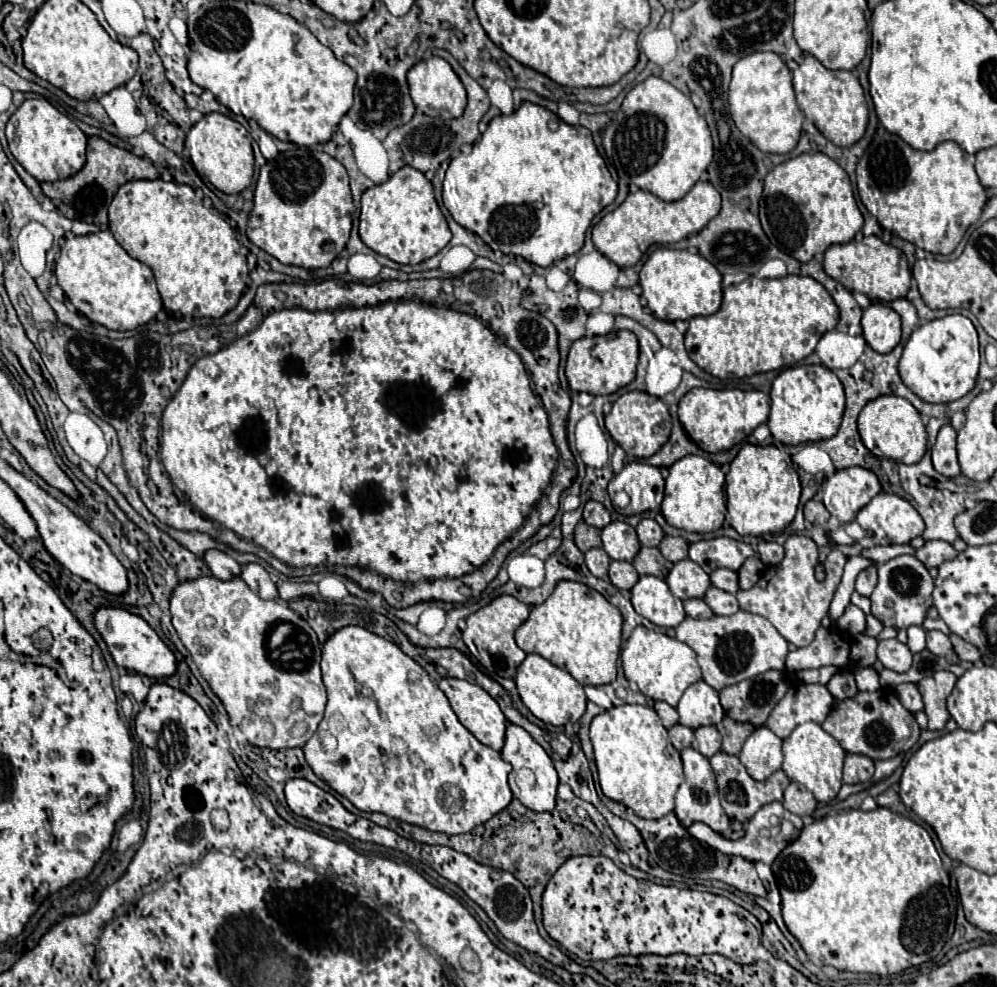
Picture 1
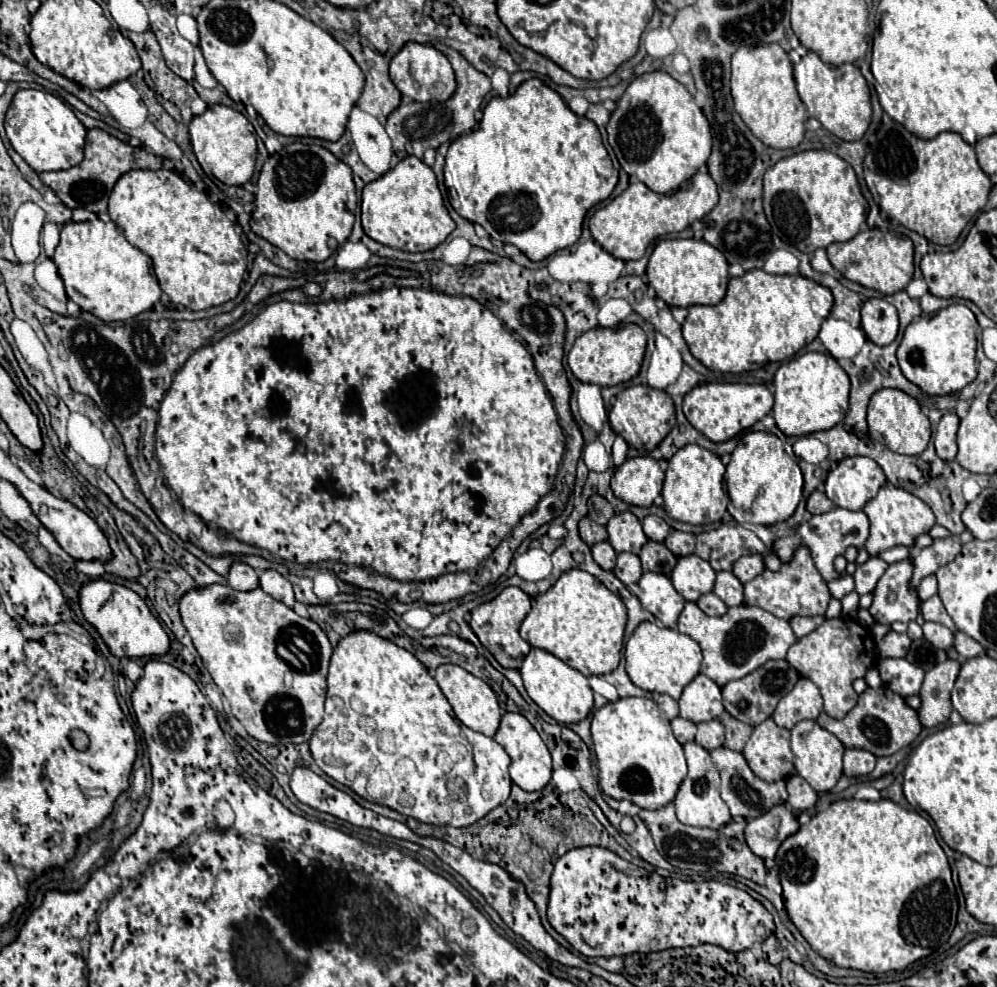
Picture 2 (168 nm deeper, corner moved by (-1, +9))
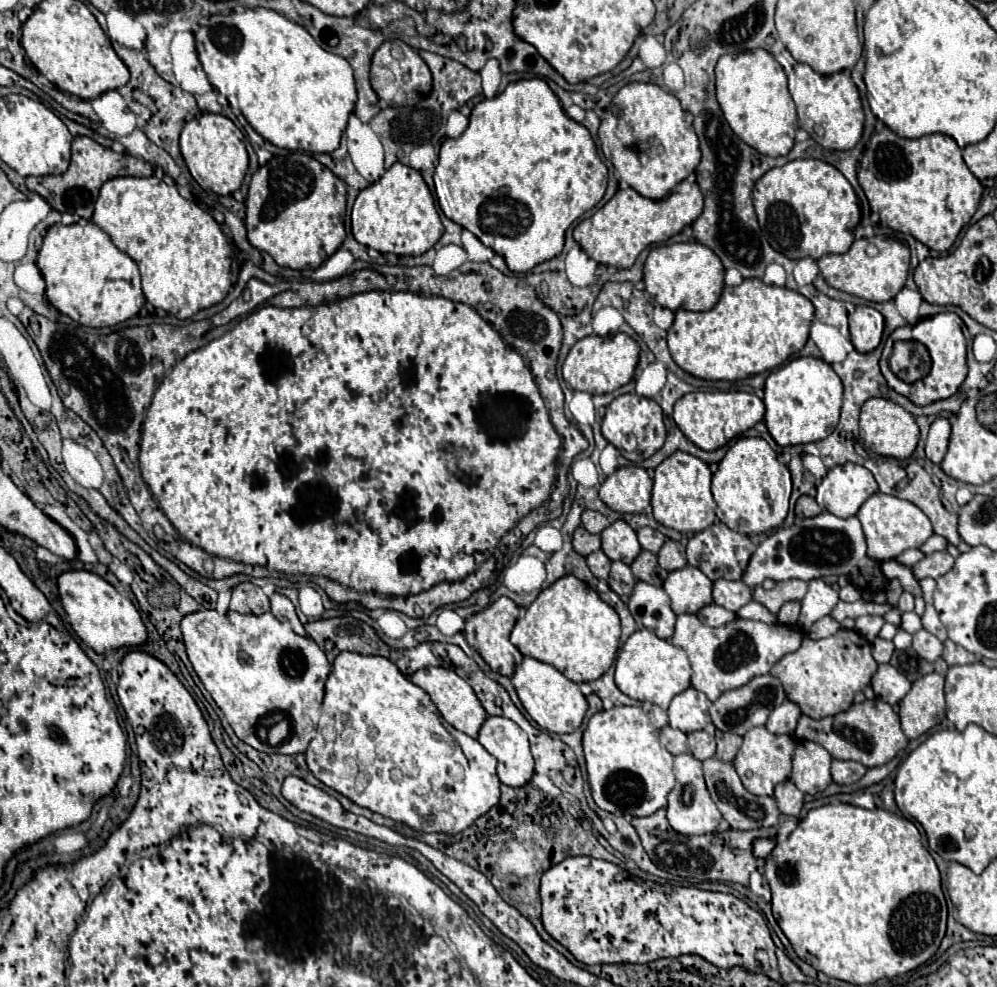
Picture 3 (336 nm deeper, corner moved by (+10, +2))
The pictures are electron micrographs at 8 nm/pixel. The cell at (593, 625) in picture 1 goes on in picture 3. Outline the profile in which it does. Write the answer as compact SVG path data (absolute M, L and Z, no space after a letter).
M562 576L550 588L542 590L538 598L526 608L524 616L516 622L510 642L530 658L546 662L558 668L568 680L582 684L600 678L616 660L616 652L620 648L620 618L612 606L608 606L588 584L578 580L576 576Z

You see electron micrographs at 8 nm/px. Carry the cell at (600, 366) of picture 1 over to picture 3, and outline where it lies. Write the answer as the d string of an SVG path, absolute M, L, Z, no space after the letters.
M614 334L608 338L600 338L600 336L586 336L582 340L578 340L562 366L562 376L564 382L572 388L572 390L580 390L580 392L588 392L588 394L606 394L606 392L614 392L616 388L628 384L634 376L636 370L636 362L640 356L640 348L638 344L628 336L628 334Z

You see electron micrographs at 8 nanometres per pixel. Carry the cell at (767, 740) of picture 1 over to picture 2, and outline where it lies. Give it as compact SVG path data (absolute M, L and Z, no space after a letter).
M767 719L753 729L743 755L751 771L763 781L779 781L793 771L789 731L775 725L773 719Z

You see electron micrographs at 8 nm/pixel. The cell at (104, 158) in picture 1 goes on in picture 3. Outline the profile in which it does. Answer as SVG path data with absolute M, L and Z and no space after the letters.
M78 136L72 142L72 160L70 160L68 172L64 172L60 176L28 176L26 188L30 192L40 194L54 210L78 214L78 216L90 220L100 186L106 180L116 178L116 176L152 176L152 166L148 162L144 162L142 158L136 158L128 152L116 154L112 148L104 148L86 136Z

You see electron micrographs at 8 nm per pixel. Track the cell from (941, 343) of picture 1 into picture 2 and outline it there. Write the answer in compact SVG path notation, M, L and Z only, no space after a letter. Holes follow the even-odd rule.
M953 303L935 315L921 315L909 323L897 349L897 359L903 375L927 395L951 395L961 391L977 377L977 329L979 325L973 311L961 303ZM913 351L919 351L919 361L911 359Z

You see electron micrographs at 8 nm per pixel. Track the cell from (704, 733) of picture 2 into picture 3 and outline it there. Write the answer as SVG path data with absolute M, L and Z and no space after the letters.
M698 730L698 732L688 734L688 748L698 760L706 760L716 754L716 740L704 730Z

